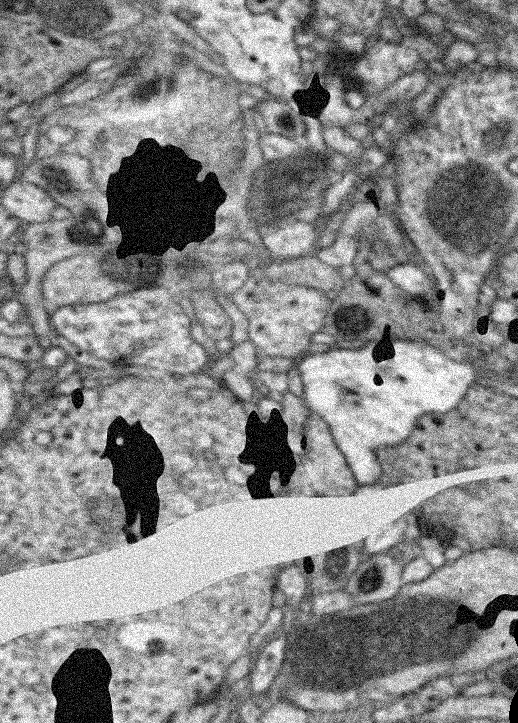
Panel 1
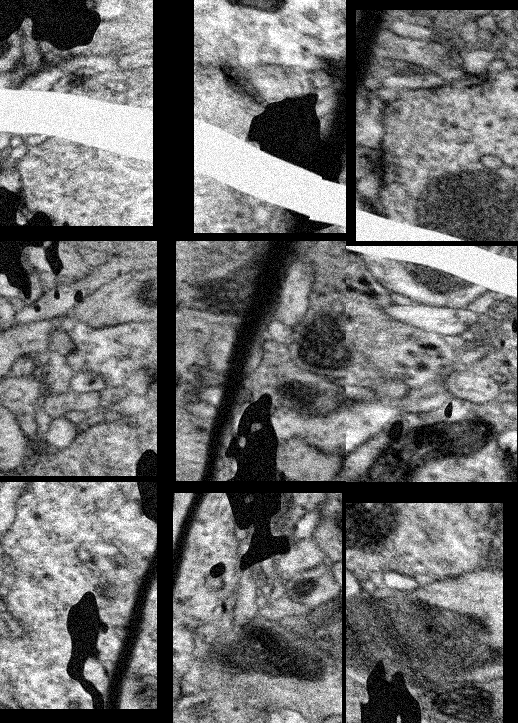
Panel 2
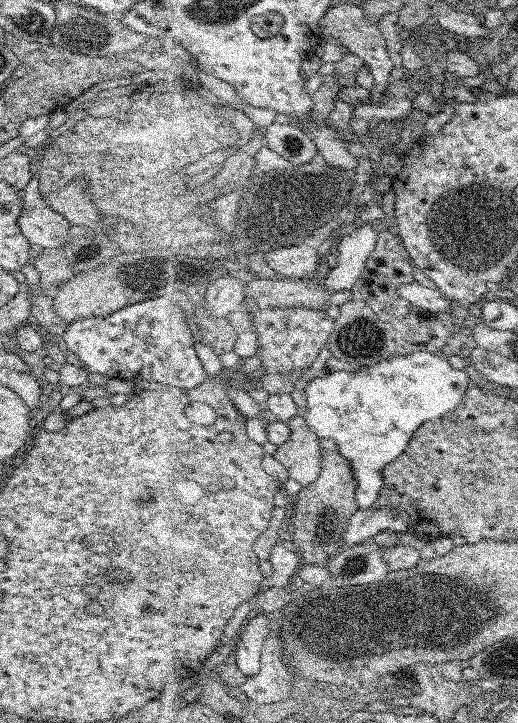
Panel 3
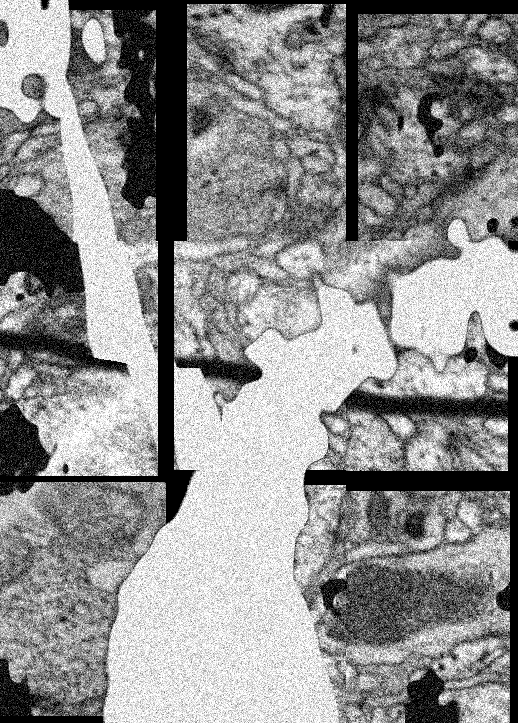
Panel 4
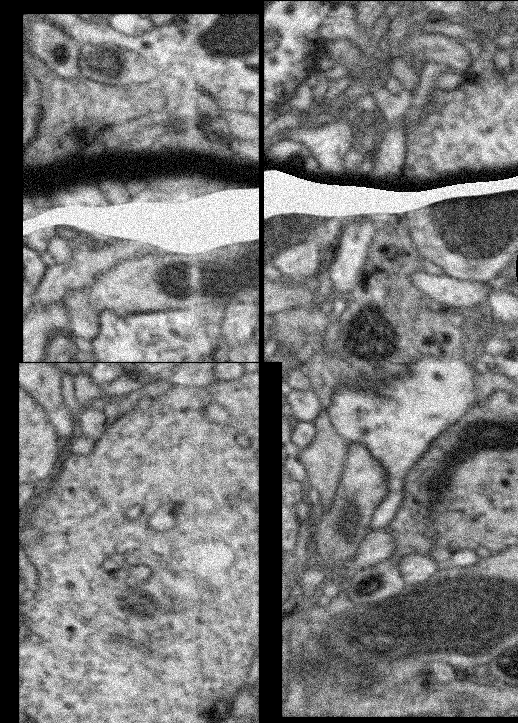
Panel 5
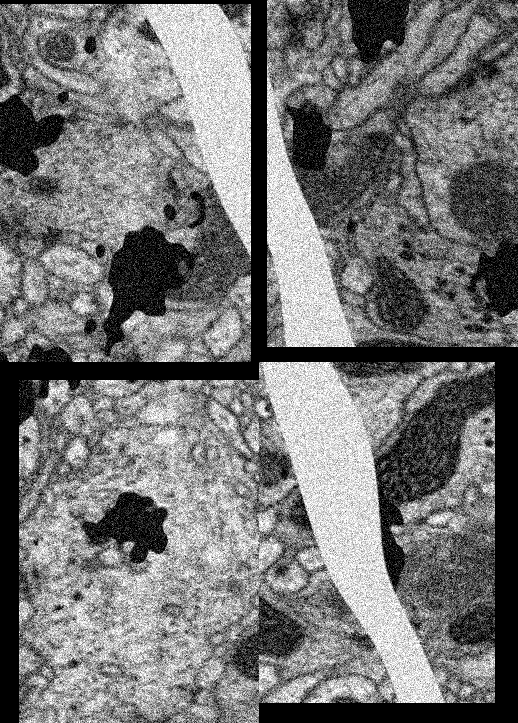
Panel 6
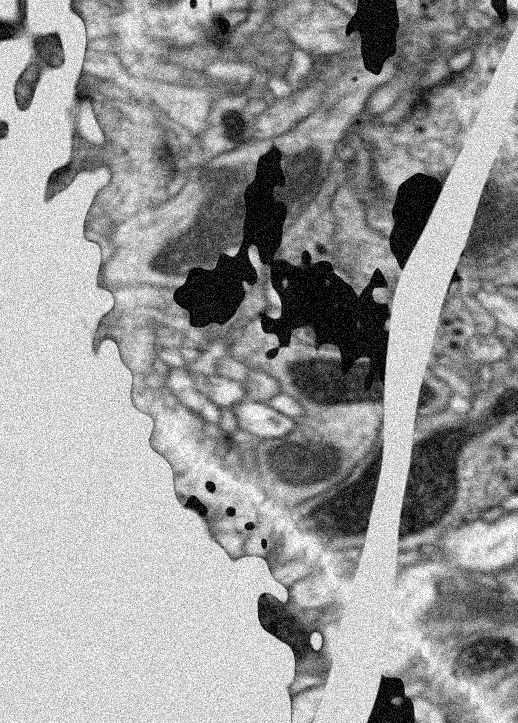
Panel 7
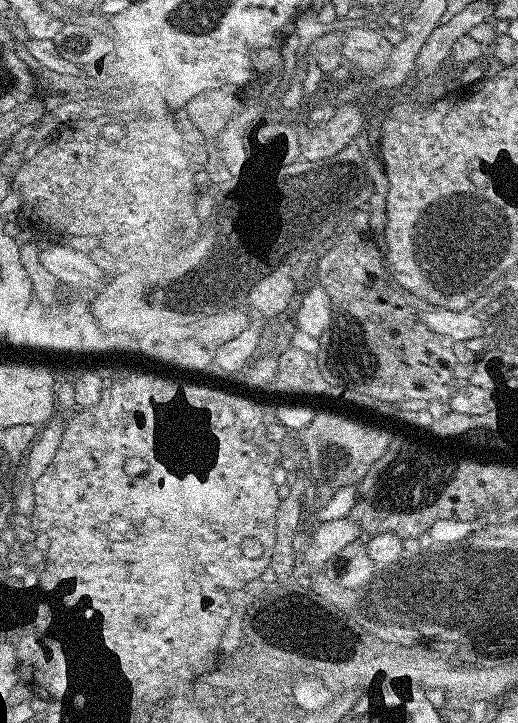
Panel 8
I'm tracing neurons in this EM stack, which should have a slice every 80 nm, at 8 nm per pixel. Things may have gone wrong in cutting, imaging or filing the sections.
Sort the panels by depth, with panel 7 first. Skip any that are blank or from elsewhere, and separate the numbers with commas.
7, 6, 8, 2, 5, 3, 1, 4

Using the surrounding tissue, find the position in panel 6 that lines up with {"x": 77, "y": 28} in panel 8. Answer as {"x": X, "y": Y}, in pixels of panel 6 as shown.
{"x": 60, "y": 32}

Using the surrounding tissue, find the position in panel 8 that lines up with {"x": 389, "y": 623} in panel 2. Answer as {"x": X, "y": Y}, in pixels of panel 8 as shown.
{"x": 438, "y": 577}

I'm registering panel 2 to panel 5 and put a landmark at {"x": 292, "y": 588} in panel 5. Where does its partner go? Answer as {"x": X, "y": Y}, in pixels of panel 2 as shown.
{"x": 234, "y": 587}

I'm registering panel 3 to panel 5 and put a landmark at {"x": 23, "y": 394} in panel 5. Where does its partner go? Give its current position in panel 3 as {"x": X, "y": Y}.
{"x": 1, "y": 385}

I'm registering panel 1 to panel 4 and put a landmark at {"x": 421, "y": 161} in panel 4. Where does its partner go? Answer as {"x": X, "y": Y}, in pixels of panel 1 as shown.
{"x": 388, "y": 107}

